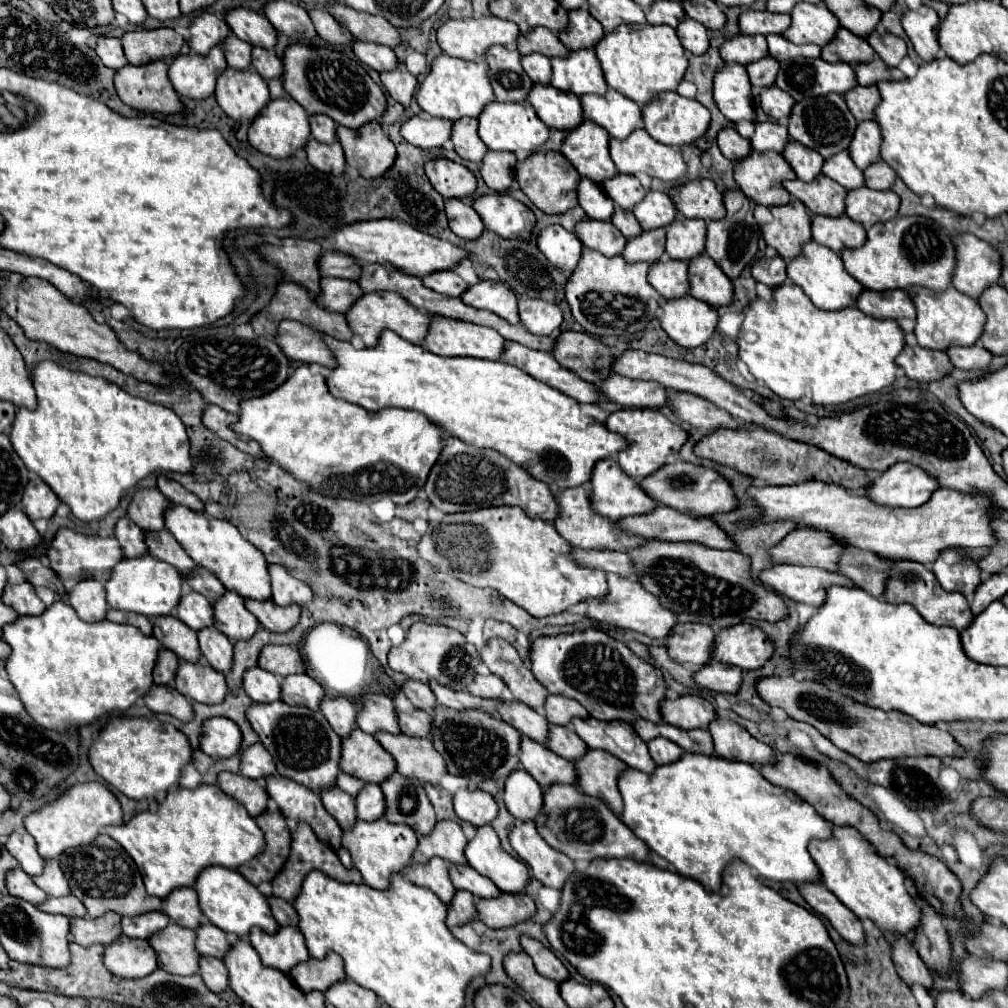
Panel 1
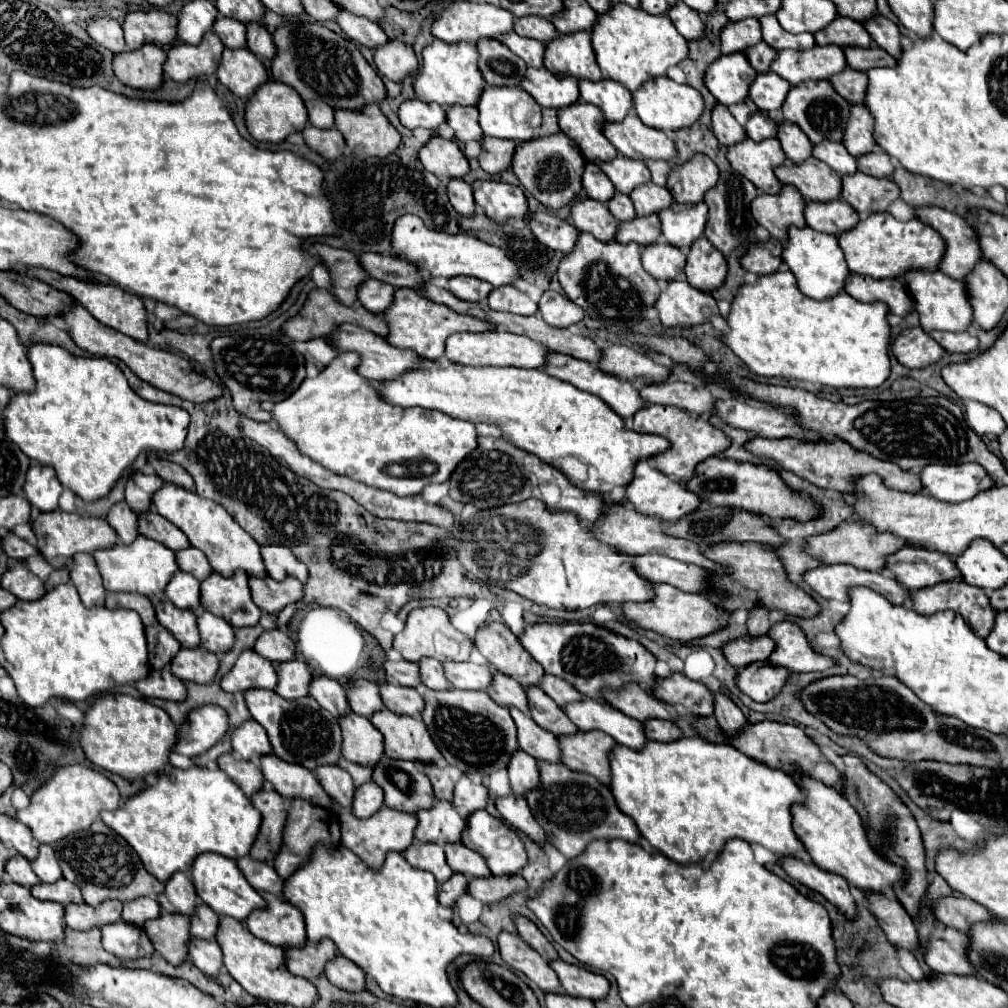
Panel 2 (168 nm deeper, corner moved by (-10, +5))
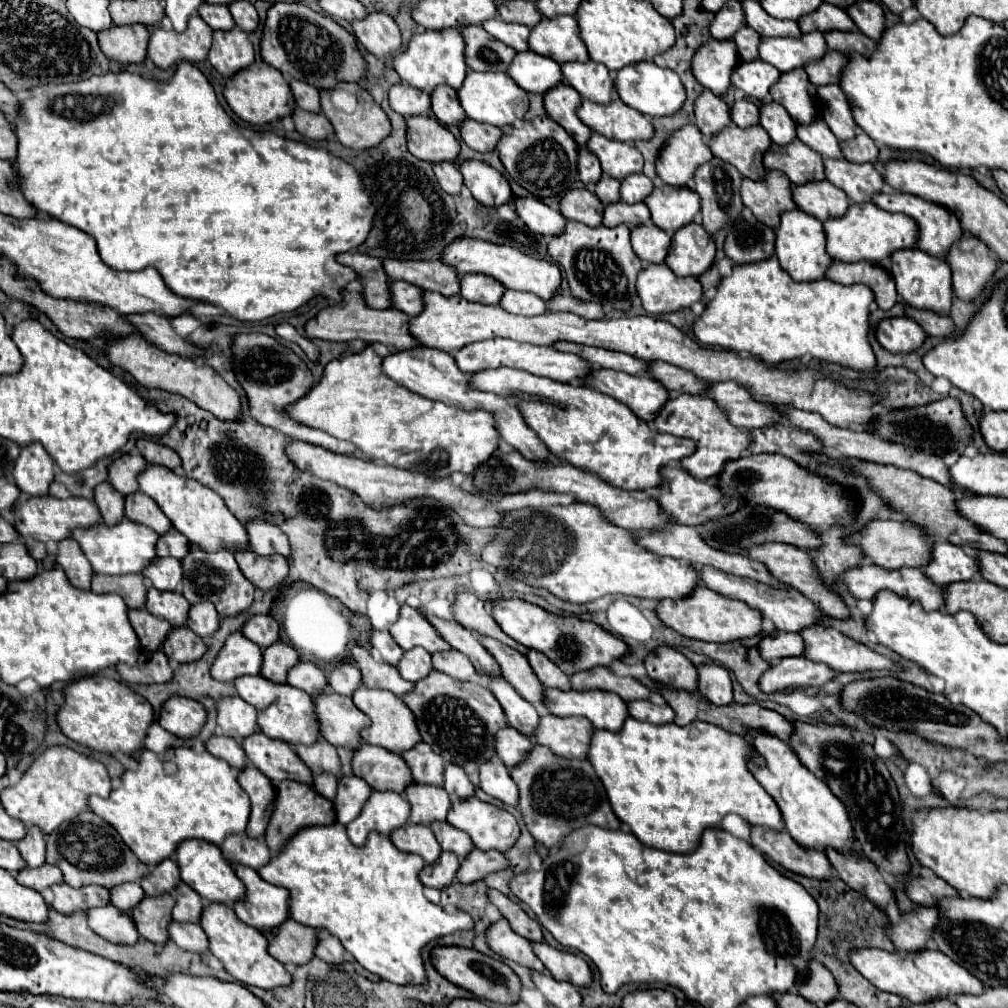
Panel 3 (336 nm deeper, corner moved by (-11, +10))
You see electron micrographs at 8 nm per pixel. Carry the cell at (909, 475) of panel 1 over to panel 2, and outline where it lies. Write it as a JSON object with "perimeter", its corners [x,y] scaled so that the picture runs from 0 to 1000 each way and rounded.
{"perimeter":[[[921,460],[913,468],[913,476],[915,488],[935,498],[956,498],[966,490],[988,482],[972,460]]]}

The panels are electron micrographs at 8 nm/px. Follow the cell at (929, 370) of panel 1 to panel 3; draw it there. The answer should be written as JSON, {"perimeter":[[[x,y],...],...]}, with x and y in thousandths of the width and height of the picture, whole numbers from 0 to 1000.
{"perimeter":[[[884,314],[870,322],[868,334],[884,350],[902,350],[918,338],[918,328],[902,314]]]}

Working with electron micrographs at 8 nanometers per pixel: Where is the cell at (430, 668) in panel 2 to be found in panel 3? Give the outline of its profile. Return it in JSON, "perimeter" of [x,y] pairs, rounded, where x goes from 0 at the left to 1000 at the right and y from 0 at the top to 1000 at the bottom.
{"perimeter":[[[416,642],[402,646],[398,656],[396,656],[394,666],[398,668],[400,674],[410,676],[410,678],[424,672],[426,666],[430,666],[428,648],[424,648],[424,644],[416,644]]]}

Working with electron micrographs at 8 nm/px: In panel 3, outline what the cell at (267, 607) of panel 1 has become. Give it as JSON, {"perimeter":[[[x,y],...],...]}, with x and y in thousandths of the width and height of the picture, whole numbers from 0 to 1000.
{"perimeter":[[[245,545],[245,547],[233,547],[231,551],[233,551],[241,570],[259,586],[265,586],[271,580],[279,578],[287,568],[285,555],[275,549],[269,553],[257,553],[255,549]]]}

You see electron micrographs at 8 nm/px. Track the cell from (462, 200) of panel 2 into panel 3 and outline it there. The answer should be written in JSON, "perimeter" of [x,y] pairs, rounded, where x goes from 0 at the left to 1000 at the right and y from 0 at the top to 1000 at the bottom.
{"perimeter":[[[445,160],[430,162],[430,170],[432,170],[432,176],[439,189],[443,189],[447,193],[455,193],[455,188],[459,186],[459,176],[457,176],[453,164],[449,164]]]}

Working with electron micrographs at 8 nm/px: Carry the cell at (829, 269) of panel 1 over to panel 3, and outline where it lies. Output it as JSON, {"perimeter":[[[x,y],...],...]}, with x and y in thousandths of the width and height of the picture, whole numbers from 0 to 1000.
{"perimeter":[[[785,207],[775,213],[775,221],[769,227],[769,253],[775,265],[789,277],[789,279],[813,279],[818,275],[820,265],[826,257],[818,251],[818,231],[816,221],[795,207]]]}

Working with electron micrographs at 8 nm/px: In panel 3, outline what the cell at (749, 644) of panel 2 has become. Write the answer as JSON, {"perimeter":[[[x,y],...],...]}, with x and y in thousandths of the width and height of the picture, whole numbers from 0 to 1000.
{"perimeter":[[[773,626],[769,630],[759,632],[753,640],[753,646],[763,658],[773,656],[773,652],[793,652],[797,650],[797,634],[791,628]]]}

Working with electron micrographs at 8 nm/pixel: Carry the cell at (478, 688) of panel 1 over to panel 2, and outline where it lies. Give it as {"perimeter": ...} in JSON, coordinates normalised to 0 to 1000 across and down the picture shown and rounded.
{"perimeter":[[[471,643],[464,657],[442,657],[440,665],[444,675],[458,685],[482,685],[490,671],[490,661]]]}

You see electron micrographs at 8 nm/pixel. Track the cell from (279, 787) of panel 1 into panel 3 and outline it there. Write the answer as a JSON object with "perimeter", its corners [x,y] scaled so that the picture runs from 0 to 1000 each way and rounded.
{"perimeter":[[[253,725],[249,731],[243,731],[239,735],[239,741],[243,743],[245,753],[271,777],[291,773],[311,779],[309,765],[305,763],[305,759],[301,759],[297,749],[283,735],[273,735],[263,727]]]}

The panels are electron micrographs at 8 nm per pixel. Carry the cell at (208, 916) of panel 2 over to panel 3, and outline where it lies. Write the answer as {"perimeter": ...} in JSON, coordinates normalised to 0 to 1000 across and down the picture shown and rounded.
{"perimeter":[[[184,876],[174,880],[174,900],[172,900],[172,912],[174,914],[186,914],[186,916],[197,916],[201,904],[201,894],[197,886],[193,886]]]}

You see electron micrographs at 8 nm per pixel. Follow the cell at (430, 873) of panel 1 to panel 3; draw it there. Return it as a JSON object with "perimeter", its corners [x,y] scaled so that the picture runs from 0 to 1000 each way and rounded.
{"perimeter":[[[404,816],[396,822],[392,822],[392,826],[388,826],[386,830],[394,842],[418,848],[422,852],[422,856],[432,856],[438,848],[438,840],[432,834],[432,828],[426,820]]]}

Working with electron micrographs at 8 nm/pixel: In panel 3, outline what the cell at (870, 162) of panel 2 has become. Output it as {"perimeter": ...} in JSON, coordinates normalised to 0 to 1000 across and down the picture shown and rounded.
{"perimeter":[[[850,128],[850,134],[846,138],[832,140],[832,142],[834,142],[834,148],[836,148],[836,156],[840,160],[848,160],[848,162],[868,162],[870,156],[872,156],[870,144],[854,128]]]}

